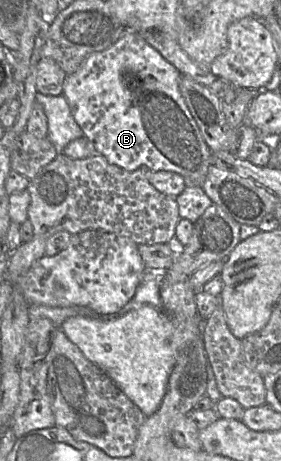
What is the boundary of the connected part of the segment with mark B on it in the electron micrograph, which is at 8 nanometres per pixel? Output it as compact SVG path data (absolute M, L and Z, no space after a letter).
M127 29L111 47L92 53L76 72L66 75L62 95L84 136L110 164L128 171L175 172L184 177L187 186L201 187L211 166L212 151L181 94L180 75L138 32Z

